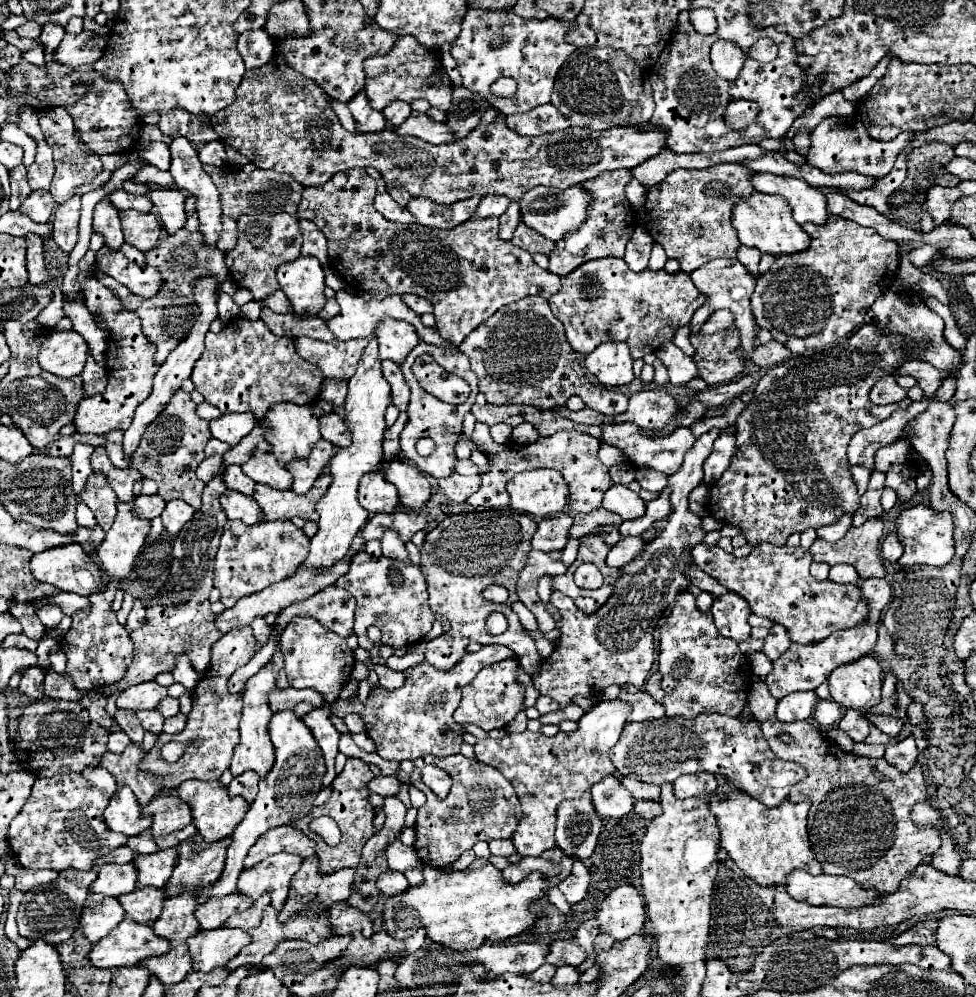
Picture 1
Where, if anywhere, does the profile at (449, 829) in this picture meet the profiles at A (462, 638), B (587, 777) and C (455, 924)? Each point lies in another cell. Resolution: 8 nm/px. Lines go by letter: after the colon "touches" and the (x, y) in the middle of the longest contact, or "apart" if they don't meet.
A: apart
B: touches (510, 784)
C: touches (431, 866)

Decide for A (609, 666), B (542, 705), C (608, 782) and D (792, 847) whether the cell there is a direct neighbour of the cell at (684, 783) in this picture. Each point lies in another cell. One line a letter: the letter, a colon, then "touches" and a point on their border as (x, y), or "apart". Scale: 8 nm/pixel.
A: apart
B: apart
C: apart
D: touches (715, 785)

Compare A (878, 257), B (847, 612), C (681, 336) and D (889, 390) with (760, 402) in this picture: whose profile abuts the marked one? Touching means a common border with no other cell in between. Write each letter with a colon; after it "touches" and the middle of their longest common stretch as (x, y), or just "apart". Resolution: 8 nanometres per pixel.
A: touches (810, 350)
B: touches (769, 543)
C: apart
D: touches (882, 404)

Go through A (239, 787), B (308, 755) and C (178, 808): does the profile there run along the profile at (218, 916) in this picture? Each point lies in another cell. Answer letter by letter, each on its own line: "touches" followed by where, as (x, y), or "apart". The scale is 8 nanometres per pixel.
A: apart
B: touches (217, 896)
C: apart

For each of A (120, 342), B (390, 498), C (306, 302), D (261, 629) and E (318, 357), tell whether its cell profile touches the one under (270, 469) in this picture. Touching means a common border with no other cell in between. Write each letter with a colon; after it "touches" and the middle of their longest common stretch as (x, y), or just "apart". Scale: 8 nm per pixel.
A: apart
B: apart
C: apart
D: apart
E: apart

